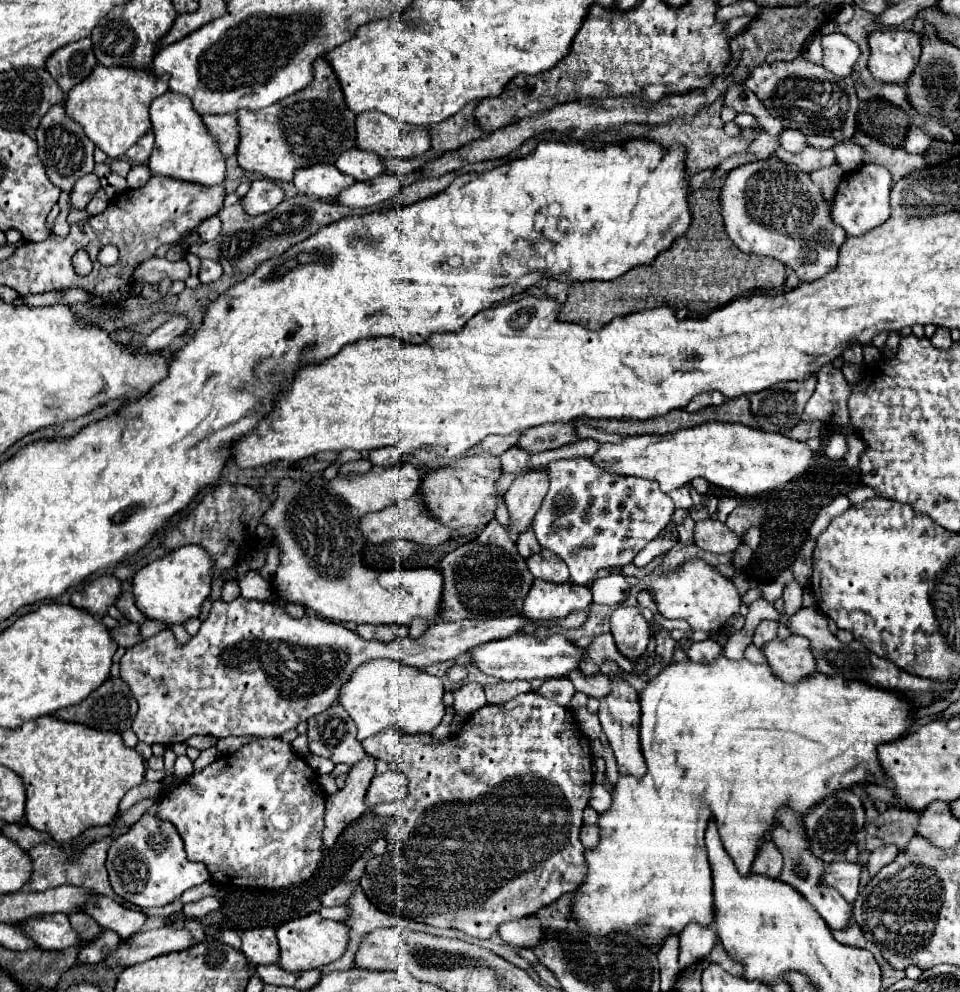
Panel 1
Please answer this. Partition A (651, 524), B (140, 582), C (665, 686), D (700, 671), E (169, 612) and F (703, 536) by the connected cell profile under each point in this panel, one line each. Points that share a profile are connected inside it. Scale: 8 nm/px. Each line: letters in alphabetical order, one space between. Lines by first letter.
A
B E
C D
F

